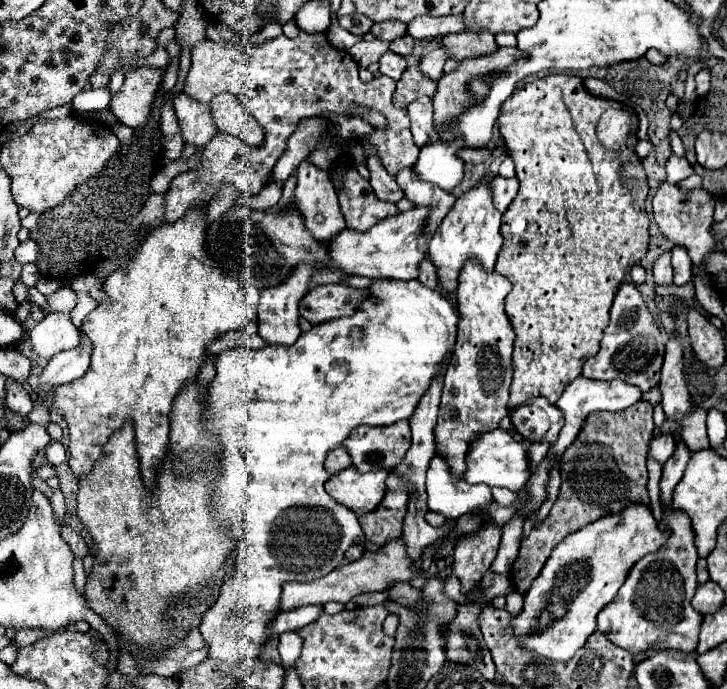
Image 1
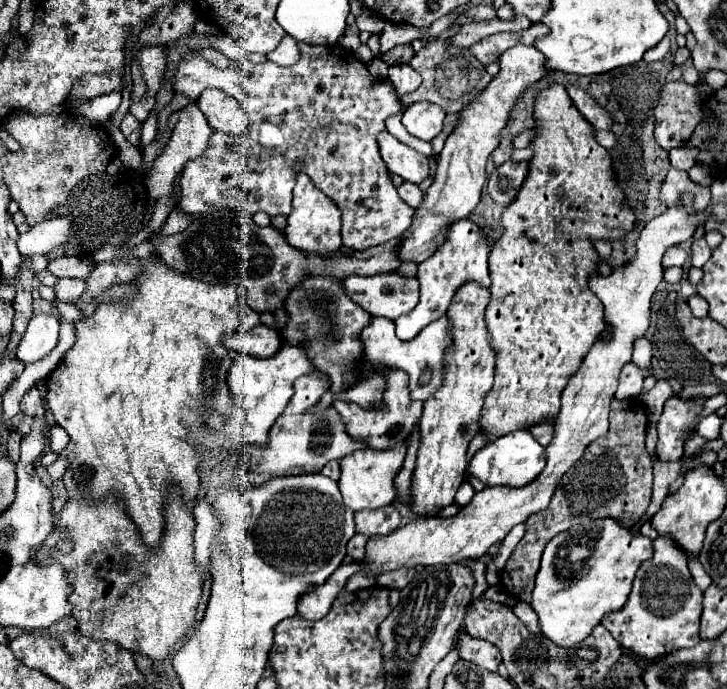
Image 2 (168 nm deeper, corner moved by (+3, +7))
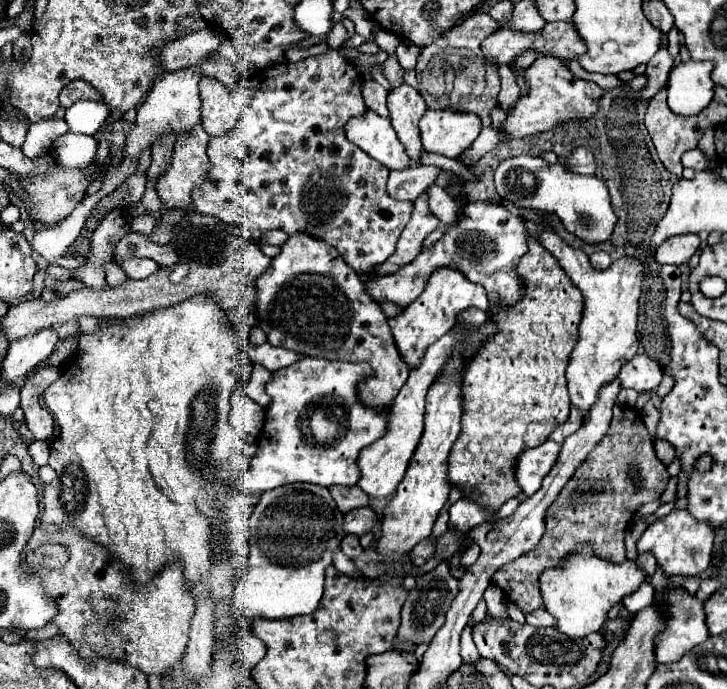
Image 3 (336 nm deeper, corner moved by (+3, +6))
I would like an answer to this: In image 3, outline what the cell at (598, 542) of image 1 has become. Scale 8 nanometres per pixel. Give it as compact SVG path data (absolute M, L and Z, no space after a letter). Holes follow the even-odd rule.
M583 546L579 552L571 554L565 560L563 568L547 570L541 576L541 594L545 610L557 618L557 630L569 638L583 638L585 634L597 632L609 614L609 610L623 600L629 592L645 580L645 572L635 562L625 562L621 566L595 558L589 546Z

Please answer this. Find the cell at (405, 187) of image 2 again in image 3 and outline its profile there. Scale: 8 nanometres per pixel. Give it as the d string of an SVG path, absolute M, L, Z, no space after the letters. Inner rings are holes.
M437 184L429 186L429 206L433 210L433 214L441 220L441 224L451 226L457 220L457 212L461 210L463 202L451 194L447 194L445 188L439 188Z

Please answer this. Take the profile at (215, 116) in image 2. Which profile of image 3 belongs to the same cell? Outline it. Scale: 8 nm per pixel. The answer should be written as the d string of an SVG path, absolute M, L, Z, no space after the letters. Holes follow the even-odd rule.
M201 78L201 124L211 138L221 138L227 134L237 118L239 110L233 98L217 78Z

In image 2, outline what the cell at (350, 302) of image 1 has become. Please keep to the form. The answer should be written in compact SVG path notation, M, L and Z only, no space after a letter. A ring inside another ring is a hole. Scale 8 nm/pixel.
M381 273L381 275L371 275L371 277L359 277L351 275L343 279L343 289L351 297L355 305L359 305L363 311L371 315L383 315L389 319L397 319L401 315L411 313L411 309L419 301L419 281L415 277L399 277L397 273Z

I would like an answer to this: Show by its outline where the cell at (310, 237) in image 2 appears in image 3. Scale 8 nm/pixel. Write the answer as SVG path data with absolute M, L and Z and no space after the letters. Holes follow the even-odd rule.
M307 234L289 236L289 240L281 246L281 252L271 260L269 270L255 280L253 310L257 326L267 334L267 342L271 346L297 350L303 356L315 358L335 358L349 362L367 360L373 366L375 376L361 382L359 396L365 396L365 402L369 404L391 402L409 376L409 368L397 354L391 330L387 326L387 318L385 314L381 314L381 306L373 302L373 298L369 298L361 278L353 274L353 270L349 270L345 262L341 262L337 250L333 250L333 246L325 246L325 242L317 242L317 238L309 238Z

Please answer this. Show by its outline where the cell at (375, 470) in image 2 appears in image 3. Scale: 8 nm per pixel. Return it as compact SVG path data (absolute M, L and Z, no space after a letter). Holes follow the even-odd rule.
M487 320L485 324L477 326L477 328L467 328L467 330L459 330L457 326L453 326L443 338L439 338L433 346L427 348L423 362L417 370L411 370L407 382L403 384L403 388L399 390L395 402L393 402L393 410L387 422L387 434L383 438L379 438L379 442L373 442L369 448L361 450L357 464L361 466L361 482L357 484L365 494L375 496L375 498L389 498L395 494L399 482L405 476L405 470L409 466L409 460L419 444L419 438L423 434L423 414L425 414L425 394L431 388L431 384L439 378L439 374L443 372L447 360L451 358L453 348L463 340L463 358L471 360L483 346L485 342L491 338L491 334L497 334L497 324L493 320Z

